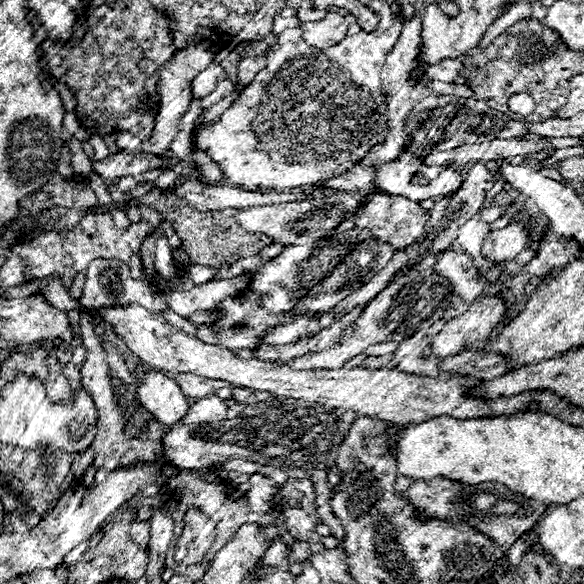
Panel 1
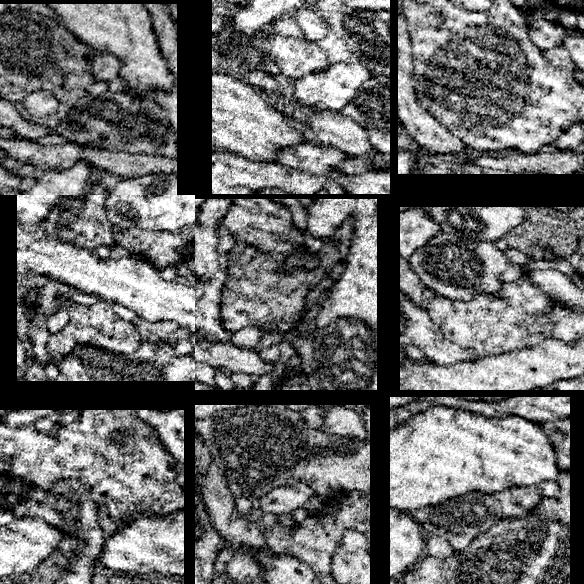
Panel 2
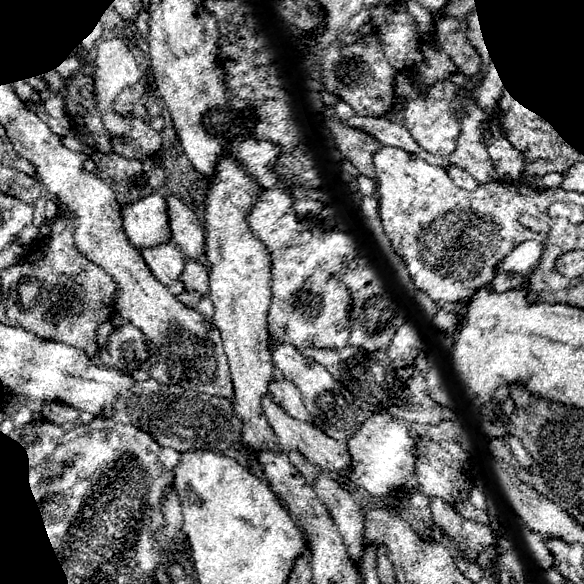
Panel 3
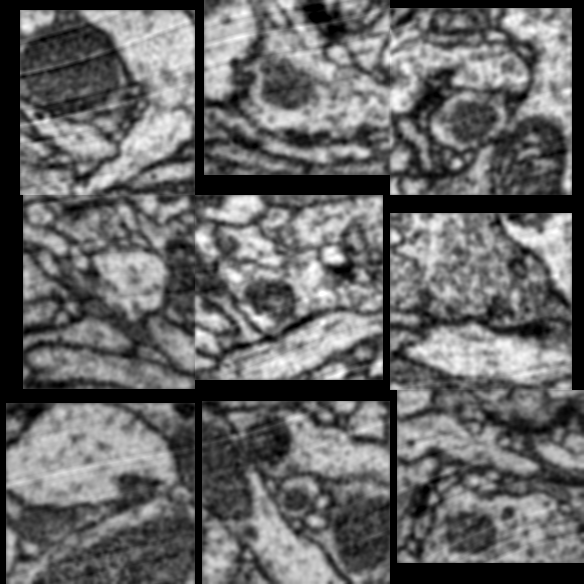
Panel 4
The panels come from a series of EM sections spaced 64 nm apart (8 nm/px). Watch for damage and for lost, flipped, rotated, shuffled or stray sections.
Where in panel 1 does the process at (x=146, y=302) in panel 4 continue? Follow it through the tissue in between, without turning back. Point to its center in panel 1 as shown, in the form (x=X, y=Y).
(x=460, y=271)

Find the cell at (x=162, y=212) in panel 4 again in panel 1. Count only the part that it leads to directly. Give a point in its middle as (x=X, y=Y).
(x=408, y=176)

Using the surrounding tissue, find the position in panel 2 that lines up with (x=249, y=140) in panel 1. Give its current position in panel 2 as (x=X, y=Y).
(x=533, y=107)

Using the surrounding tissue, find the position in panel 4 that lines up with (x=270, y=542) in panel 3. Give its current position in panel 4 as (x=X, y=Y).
(x=71, y=429)

